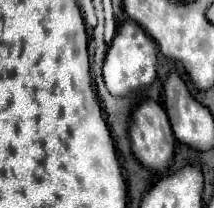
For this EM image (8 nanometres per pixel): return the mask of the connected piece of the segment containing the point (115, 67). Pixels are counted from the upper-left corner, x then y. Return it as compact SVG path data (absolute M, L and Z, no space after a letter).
M122 22L110 50L104 60L104 84L112 96L128 96L140 88L148 88L156 80L156 62L158 62L158 50L154 40L136 24L136 22Z

